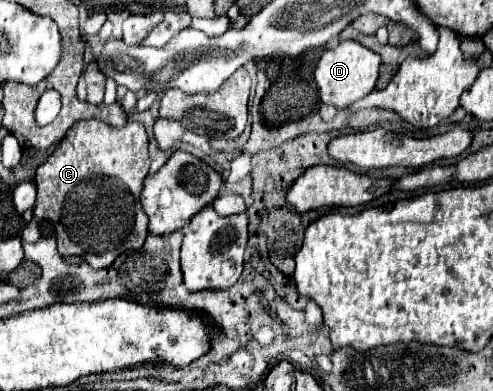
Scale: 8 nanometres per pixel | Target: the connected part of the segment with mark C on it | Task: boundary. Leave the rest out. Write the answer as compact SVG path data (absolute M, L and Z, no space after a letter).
M97 119L81 121L69 129L59 147L37 167L37 201L33 219L49 219L55 225L57 247L63 257L79 255L95 269L103 269L109 267L123 251L143 247L147 239L147 215L141 209L139 195L151 165L147 145L149 139L141 121L129 121L123 127L111 127Z

